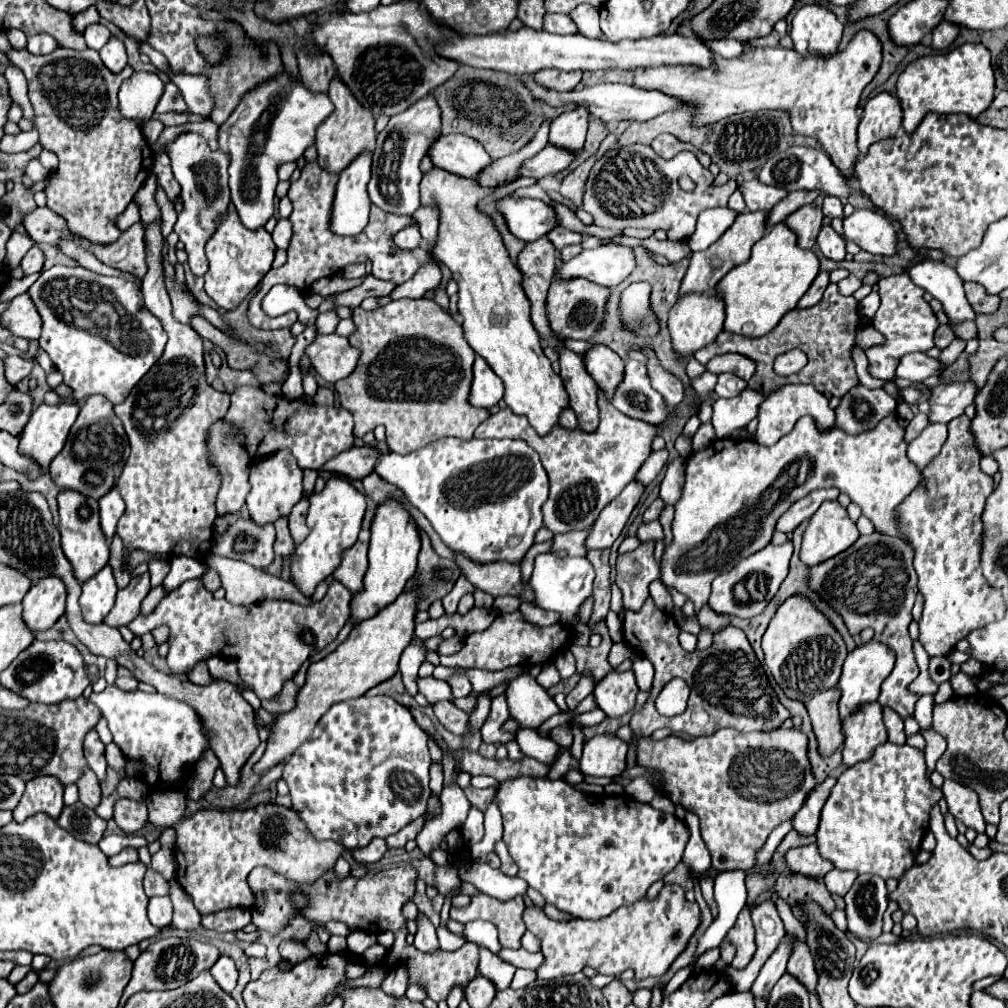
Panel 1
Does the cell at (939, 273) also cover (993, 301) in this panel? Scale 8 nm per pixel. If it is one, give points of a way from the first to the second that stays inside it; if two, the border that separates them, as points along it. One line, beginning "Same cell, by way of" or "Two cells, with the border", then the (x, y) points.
Two cells, with the border (964, 283), (964, 291), (967, 300), (969, 301), (969, 304), (971, 304), (973, 310), (976, 313)

